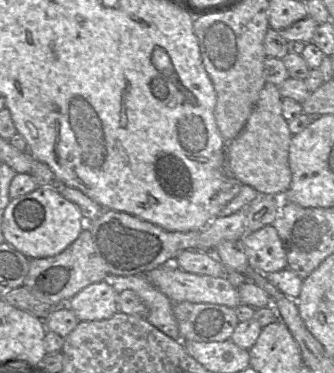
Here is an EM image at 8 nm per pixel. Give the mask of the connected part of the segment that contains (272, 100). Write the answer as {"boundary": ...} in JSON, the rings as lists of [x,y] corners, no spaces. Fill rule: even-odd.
{"boundary":[[[266,82],[243,130],[226,145],[227,169],[241,184],[252,187],[261,195],[281,197],[289,189],[291,183],[288,156],[293,135],[288,129],[288,122],[282,116],[281,101],[278,86]]]}

